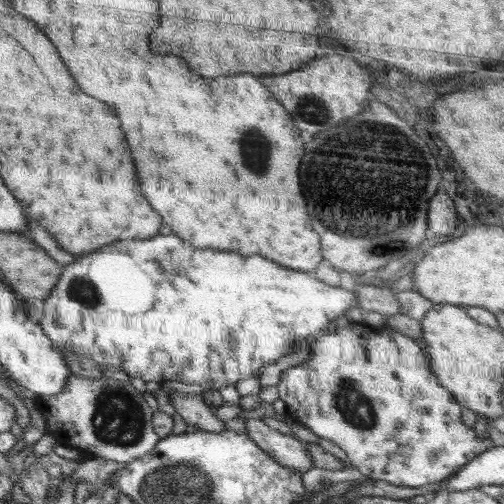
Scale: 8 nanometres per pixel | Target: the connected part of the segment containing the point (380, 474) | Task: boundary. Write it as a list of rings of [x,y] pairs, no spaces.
[[[358,316],[352,317],[346,327],[332,333],[320,333],[309,359],[286,369],[276,386],[280,400],[285,402],[296,423],[335,442],[346,453],[350,465],[374,480],[406,487],[440,482],[494,447],[489,437],[478,439],[474,429],[464,425],[461,419],[463,406],[438,382],[415,339],[386,325],[371,327]]]

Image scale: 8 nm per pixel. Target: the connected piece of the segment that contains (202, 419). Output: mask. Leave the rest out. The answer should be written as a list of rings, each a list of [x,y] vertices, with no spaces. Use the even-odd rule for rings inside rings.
[[[170,391],[169,403],[188,425],[196,425],[200,431],[222,433],[224,421],[214,416],[213,409],[197,395],[187,395],[181,391]]]

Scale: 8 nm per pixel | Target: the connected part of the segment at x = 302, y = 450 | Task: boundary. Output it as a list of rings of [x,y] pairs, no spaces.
[[[262,419],[245,420],[247,436],[265,450],[278,464],[306,472],[313,468],[305,443],[292,435],[270,428]]]

